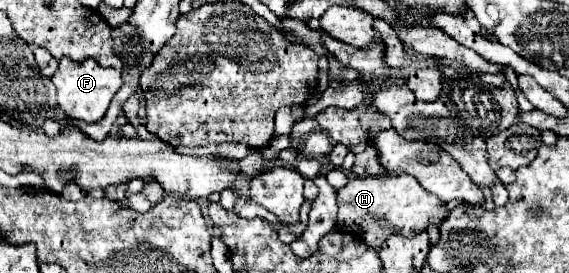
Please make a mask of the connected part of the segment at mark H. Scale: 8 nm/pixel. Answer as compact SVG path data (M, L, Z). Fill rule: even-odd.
M385 175L385 177L367 177L367 179L349 179L349 185L337 191L337 203L339 203L339 217L337 221L341 225L361 225L361 237L363 241L379 249L383 241L391 235L391 229L381 229L377 223L377 217L387 219L389 223L397 225L401 235L411 235L411 233L421 233L429 227L429 223L441 225L447 219L447 209L445 203L439 201L435 195L427 193L419 181L411 175ZM399 185L399 197L395 193L395 187Z

